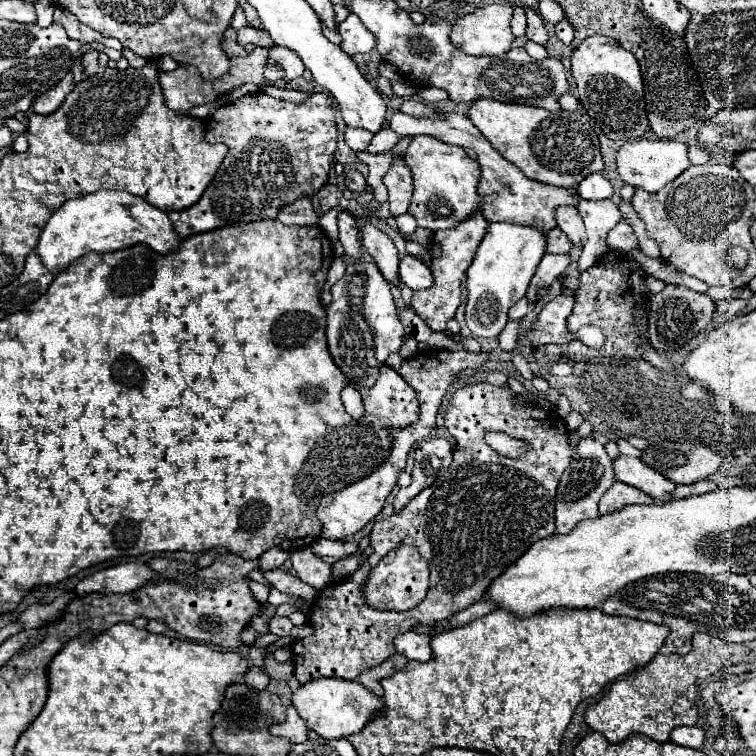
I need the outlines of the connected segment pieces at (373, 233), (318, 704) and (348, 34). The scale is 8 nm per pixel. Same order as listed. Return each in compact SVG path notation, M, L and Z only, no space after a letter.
M358 219L358 229L360 229L360 235L364 233L362 235L364 249L372 255L384 279L396 287L402 285L400 275L398 275L398 251L394 247L394 241L386 233L378 231L376 225L364 219Z
M338 677L314 679L300 685L292 693L292 703L298 715L306 721L308 729L316 731L324 739L342 739L352 733L358 733L376 711L382 711L382 699L378 695L374 695L358 681L348 681Z
M352 13L338 25L338 33L342 37L340 47L348 55L368 53L376 45L376 37L372 35L372 31L368 31L366 25L360 21L360 17L356 17Z

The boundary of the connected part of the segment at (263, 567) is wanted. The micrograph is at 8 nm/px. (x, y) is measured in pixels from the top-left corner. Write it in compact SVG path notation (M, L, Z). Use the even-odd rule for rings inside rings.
M273 547L260 556L258 560L258 569L265 572L274 568L281 567L283 563L289 559L289 557L290 552L279 547Z

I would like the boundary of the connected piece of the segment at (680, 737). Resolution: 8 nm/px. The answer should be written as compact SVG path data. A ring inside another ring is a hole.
M676 727L670 733L670 741L682 747L692 747L692 749L702 749L706 741L706 731L702 727Z

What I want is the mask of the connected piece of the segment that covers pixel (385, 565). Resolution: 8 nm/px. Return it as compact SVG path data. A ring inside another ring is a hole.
M400 545L398 551L390 551L380 559L376 567L368 573L362 591L364 591L364 601L368 607L380 609L380 611L406 611L416 607L429 587L429 565L424 561L424 557L416 551L414 545Z

